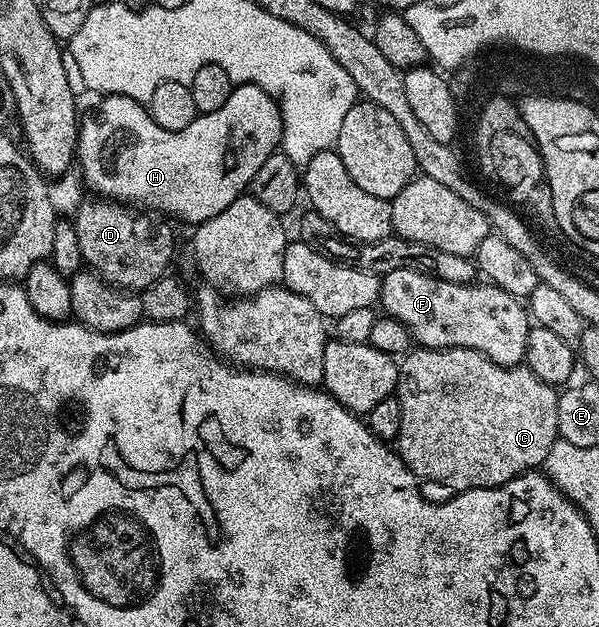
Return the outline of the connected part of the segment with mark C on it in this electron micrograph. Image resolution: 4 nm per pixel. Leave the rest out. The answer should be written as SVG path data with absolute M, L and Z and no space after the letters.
M413 348L400 359L397 367L397 389L395 396L399 400L399 408L403 408L403 428L399 428L399 436L395 443L401 458L409 465L412 474L418 479L429 482L438 482L441 486L450 486L450 491L462 490L486 490L492 486L502 486L513 478L519 478L523 474L536 471L544 467L547 460L547 452L551 452L551 444L555 444L559 437L557 432L557 396L558 391L547 385L535 372L531 372L528 366L500 366L492 362L487 356L483 356L474 350L467 348L447 348L446 350L427 350Z

